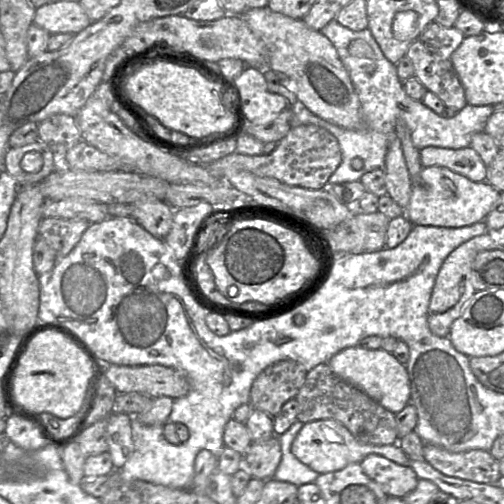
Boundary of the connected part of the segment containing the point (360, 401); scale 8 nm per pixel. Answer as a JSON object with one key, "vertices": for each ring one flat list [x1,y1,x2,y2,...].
{"vertices":[[328,363,319,364,308,371,304,384,295,398,298,402,297,420,303,424,316,420,335,420,344,425,362,444,391,445,398,443,395,414,359,388,338,377]]}

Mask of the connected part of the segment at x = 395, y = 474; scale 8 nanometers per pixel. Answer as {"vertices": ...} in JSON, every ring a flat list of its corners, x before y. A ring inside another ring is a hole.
{"vertices":[[368,455,360,465,364,473,375,481,388,497,405,497,416,488,419,481,410,466,399,465,381,455]]}

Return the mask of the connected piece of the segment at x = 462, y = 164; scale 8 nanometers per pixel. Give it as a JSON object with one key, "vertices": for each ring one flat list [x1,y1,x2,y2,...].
{"vertices":[[429,146,421,149,419,155,422,167,441,166,474,182,487,180,487,167,471,147,447,149]]}

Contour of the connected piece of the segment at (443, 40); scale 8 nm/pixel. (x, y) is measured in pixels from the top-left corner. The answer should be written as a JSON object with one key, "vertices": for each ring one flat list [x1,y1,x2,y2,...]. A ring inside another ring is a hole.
{"vertices":[[431,22,426,29,410,44,406,56,412,61,414,76,427,91,436,94,446,107,461,110,467,105,464,88,452,65,452,53,459,47,465,35,453,27,443,27]]}

